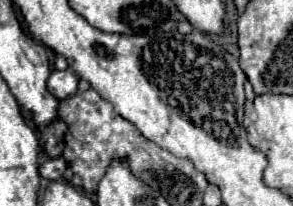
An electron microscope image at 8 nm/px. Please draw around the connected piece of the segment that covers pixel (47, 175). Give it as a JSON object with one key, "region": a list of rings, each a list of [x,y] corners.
{"region":[[[59,157],[59,159],[49,159],[49,161],[45,161],[45,163],[39,167],[39,173],[41,173],[43,179],[59,181],[59,179],[63,177],[65,169],[67,169],[67,167],[65,167],[65,161],[63,161],[63,157]]]}

